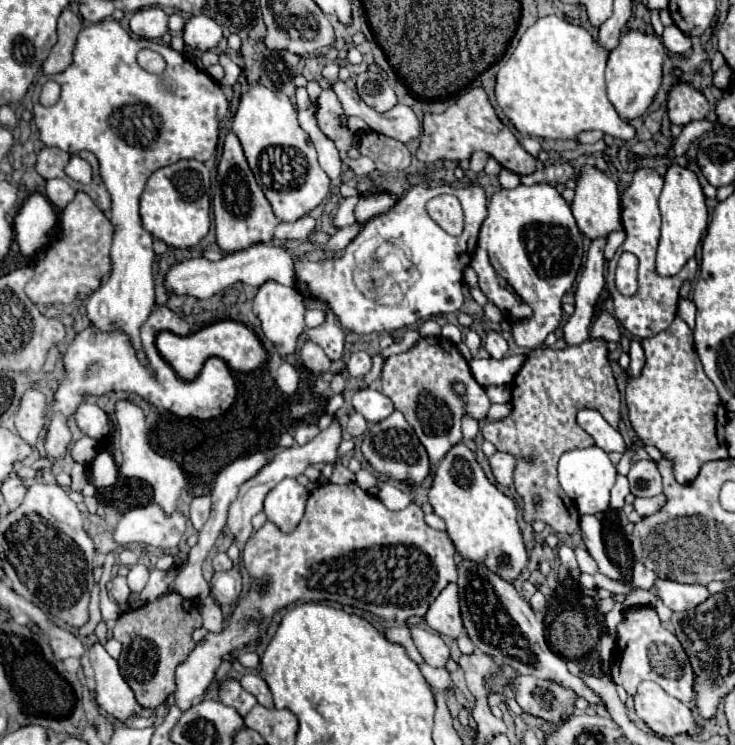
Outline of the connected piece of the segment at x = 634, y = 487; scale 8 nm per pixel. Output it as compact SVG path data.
M635 461L627 475L631 483L631 493L635 497L653 497L661 493L661 475L655 461Z

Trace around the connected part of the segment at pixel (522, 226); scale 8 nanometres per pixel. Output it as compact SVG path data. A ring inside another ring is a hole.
M549 183L501 189L493 193L487 209L489 213L479 233L479 247L489 253L495 271L533 309L533 317L513 323L511 329L519 347L535 349L561 323L561 299L575 283L583 259L581 231L573 219L571 205Z

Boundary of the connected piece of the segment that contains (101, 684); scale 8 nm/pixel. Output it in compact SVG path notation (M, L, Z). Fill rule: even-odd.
M93 643L87 655L95 671L97 705L103 707L115 719L119 719L121 723L131 721L135 717L137 699L133 695L133 689L121 677L117 661L99 643Z

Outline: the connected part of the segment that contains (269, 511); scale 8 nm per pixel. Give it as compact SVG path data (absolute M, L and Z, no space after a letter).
M289 477L277 483L265 497L265 515L283 531L291 531L305 513L309 491L297 479Z

